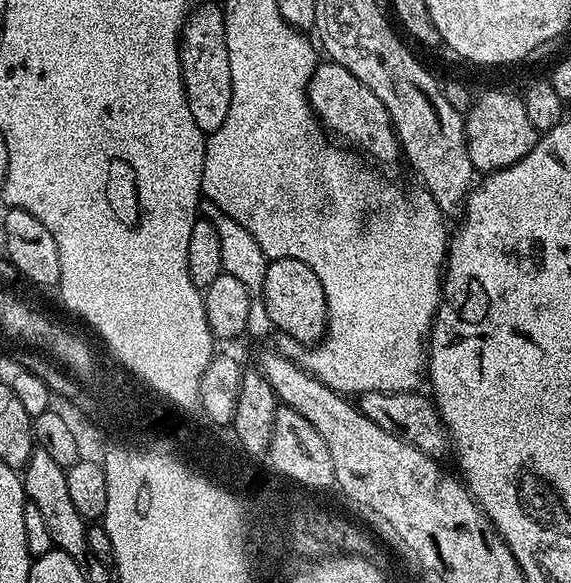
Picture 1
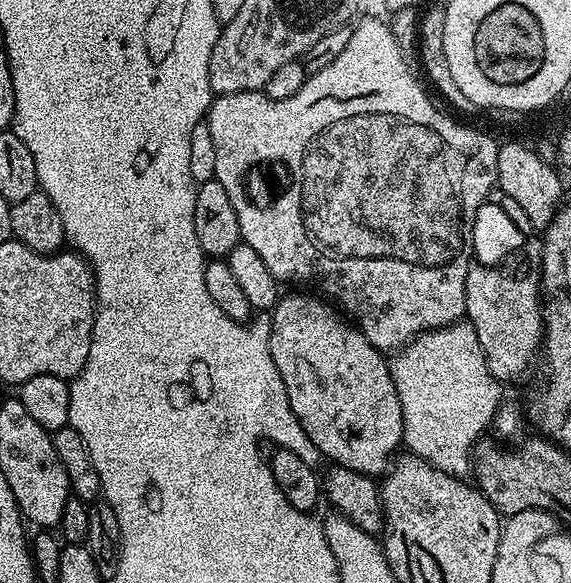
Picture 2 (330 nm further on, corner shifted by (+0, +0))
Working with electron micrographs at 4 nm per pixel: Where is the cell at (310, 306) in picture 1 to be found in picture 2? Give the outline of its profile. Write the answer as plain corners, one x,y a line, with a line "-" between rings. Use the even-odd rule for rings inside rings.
284,294
270,312
270,358
274,358
278,374
282,374
288,410
296,415
302,430
306,430
306,438
318,446
325,461
333,460
333,465
373,478
383,477
397,455
396,447
399,449
404,439
402,402
398,402
389,361
384,361
385,353
374,347
355,323
345,319
331,303
320,300

